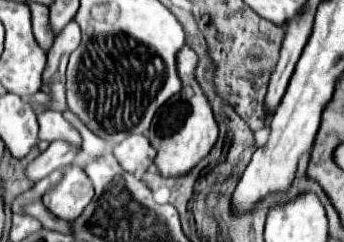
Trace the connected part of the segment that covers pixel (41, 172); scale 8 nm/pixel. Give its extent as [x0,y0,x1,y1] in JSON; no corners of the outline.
[26,141,76,183]

